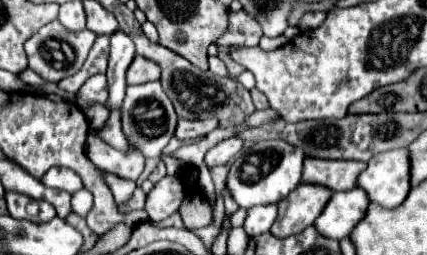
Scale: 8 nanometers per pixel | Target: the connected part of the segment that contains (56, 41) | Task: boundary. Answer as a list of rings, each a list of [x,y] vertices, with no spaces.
[[[53,20],[47,26],[43,26],[33,38],[29,38],[25,42],[25,54],[27,54],[27,60],[29,60],[29,68],[33,72],[37,72],[47,82],[59,82],[65,76],[75,74],[83,66],[95,38],[97,36],[93,32],[87,32],[87,30],[69,32],[57,20]]]

